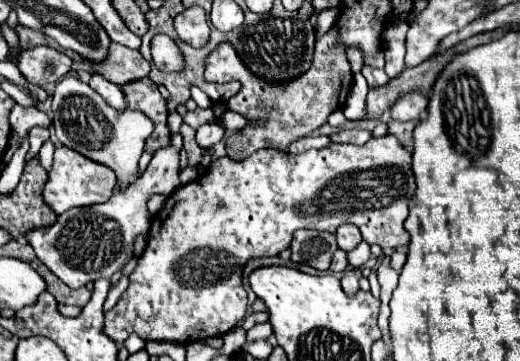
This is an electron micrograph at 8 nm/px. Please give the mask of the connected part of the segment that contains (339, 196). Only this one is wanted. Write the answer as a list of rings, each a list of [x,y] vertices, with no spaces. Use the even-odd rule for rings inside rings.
[[[390,134],[372,138],[364,146],[328,144],[326,148],[306,150],[296,156],[264,148],[240,162],[228,156],[214,160],[200,178],[170,194],[164,208],[152,216],[146,250],[130,274],[128,290],[110,312],[104,312],[102,332],[118,344],[134,332],[142,340],[178,344],[224,336],[246,316],[248,294],[244,290],[242,270],[248,260],[278,256],[288,248],[298,228],[336,232],[342,224],[354,224],[368,244],[378,244],[384,250],[406,246],[410,236],[404,230],[404,220],[408,216],[408,198],[416,190],[410,164],[412,154]]]

